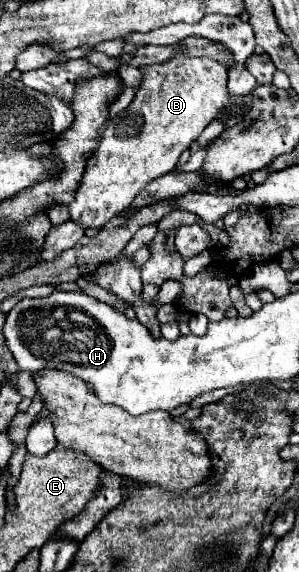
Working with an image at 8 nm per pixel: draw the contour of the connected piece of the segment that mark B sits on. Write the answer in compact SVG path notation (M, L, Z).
M180 56L166 64L146 66L142 86L136 92L134 100L126 110L122 110L118 116L110 120L106 134L102 134L102 144L98 146L98 152L94 152L94 156L90 156L86 164L76 198L68 206L70 222L84 228L102 228L116 214L130 208L136 194L142 192L152 180L174 170L178 156L186 148L190 148L190 144L202 134L202 130L214 118L218 118L224 108L230 108L236 104L236 100L226 90L226 80L228 80L228 68L210 58Z

